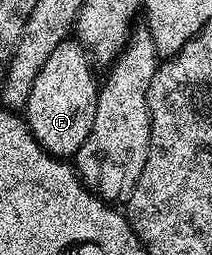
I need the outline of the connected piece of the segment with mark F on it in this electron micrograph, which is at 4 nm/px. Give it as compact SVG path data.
M78 40L62 41L57 51L49 55L45 67L37 71L37 79L33 79L33 91L29 91L25 120L31 128L31 134L41 148L60 159L74 158L93 127L100 86L97 77L95 81L90 64L88 50L81 47Z

